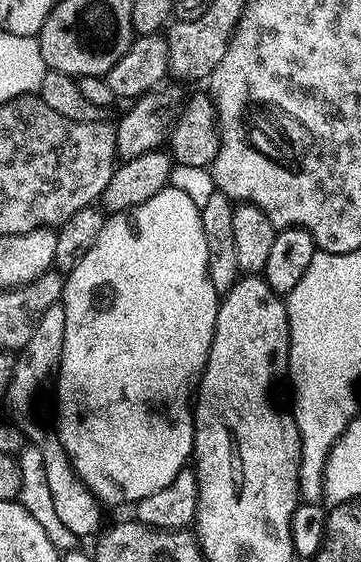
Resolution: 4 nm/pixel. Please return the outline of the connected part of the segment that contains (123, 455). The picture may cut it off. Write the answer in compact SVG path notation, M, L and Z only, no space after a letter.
M167 185L148 201L138 204L130 211L122 214L111 214L103 222L100 237L84 253L84 257L68 272L64 279L60 300L64 309L64 345L62 360L56 368L58 379L58 440L64 445L70 464L74 467L86 486L91 491L101 492L102 475L111 479L122 490L122 495L131 501L144 497L152 497L152 493L160 493L176 473L180 473L191 462L194 454L194 408L192 396L196 384L201 380L202 370L210 356L212 337L218 320L220 293L212 285L208 277L208 244L204 242L204 225L200 225L200 208L192 205L192 200L180 189Z

